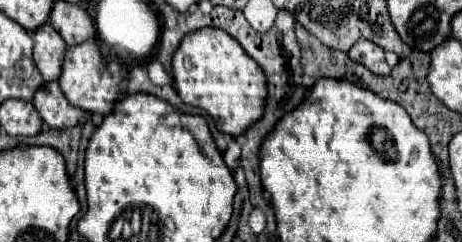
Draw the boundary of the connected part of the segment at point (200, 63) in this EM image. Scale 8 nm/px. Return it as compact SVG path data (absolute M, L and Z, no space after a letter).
M214 28L196 30L194 34L188 34L172 58L172 70L174 70L174 88L178 90L182 102L206 110L214 118L216 128L220 132L240 136L262 118L266 102L264 70L242 50L242 46L238 46L238 42L234 42L234 38L230 38L230 34Z

